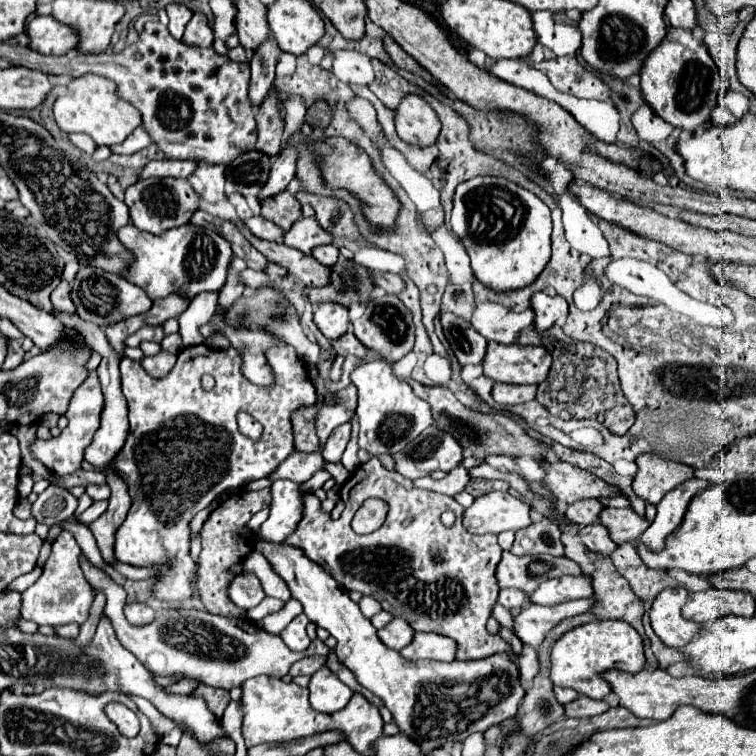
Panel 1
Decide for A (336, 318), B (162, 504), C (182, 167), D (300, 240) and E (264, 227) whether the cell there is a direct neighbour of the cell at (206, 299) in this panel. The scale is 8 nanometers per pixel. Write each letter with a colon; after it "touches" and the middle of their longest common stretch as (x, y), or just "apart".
A: apart
B: touches (194, 345)
C: apart
D: apart
E: apart

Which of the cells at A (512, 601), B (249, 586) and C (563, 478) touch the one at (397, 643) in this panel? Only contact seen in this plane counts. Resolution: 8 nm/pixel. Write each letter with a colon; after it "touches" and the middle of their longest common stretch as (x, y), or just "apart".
A: apart
B: apart
C: apart

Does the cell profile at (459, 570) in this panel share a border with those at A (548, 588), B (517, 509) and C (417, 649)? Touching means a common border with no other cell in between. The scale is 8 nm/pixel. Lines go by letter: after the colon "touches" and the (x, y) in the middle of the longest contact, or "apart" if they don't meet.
A: apart
B: touches (473, 532)
C: touches (444, 636)

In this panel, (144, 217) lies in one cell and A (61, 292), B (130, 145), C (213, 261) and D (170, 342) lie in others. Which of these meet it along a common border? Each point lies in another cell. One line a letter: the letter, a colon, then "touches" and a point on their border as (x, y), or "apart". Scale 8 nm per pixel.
A: apart
B: apart
C: touches (155, 234)
D: apart

